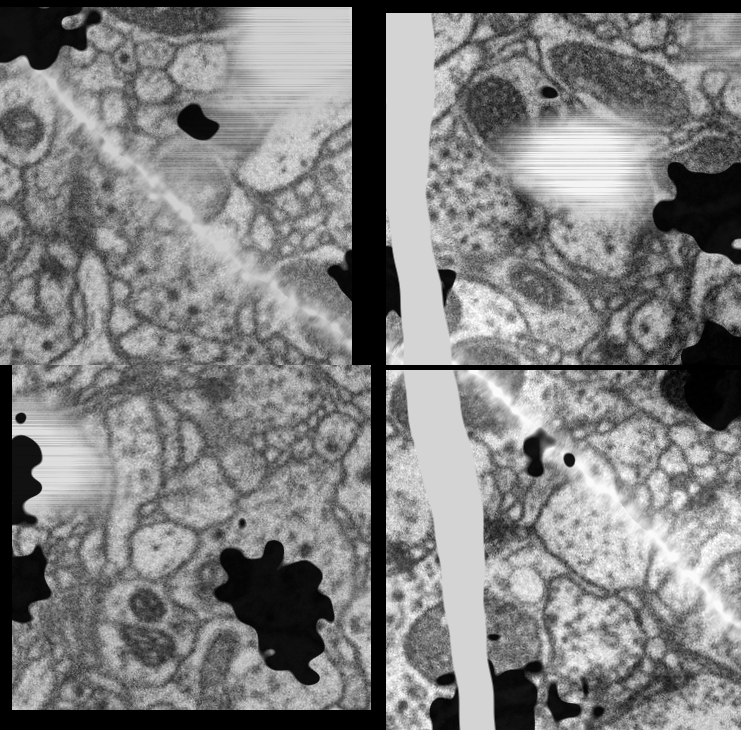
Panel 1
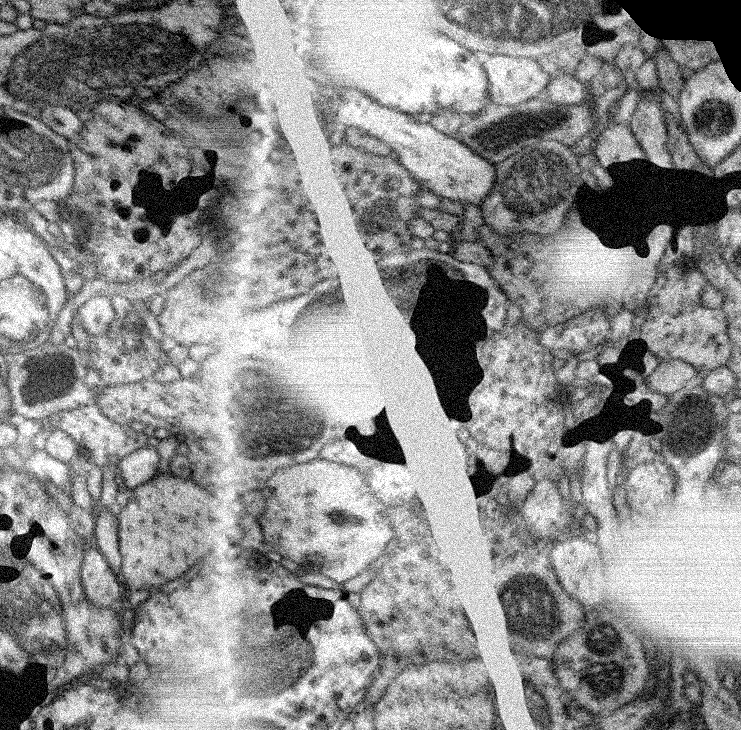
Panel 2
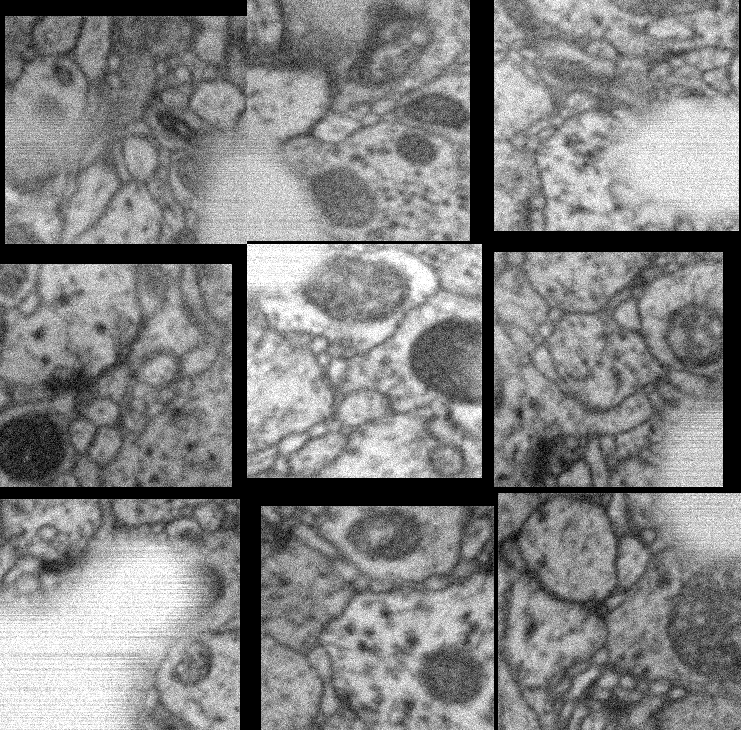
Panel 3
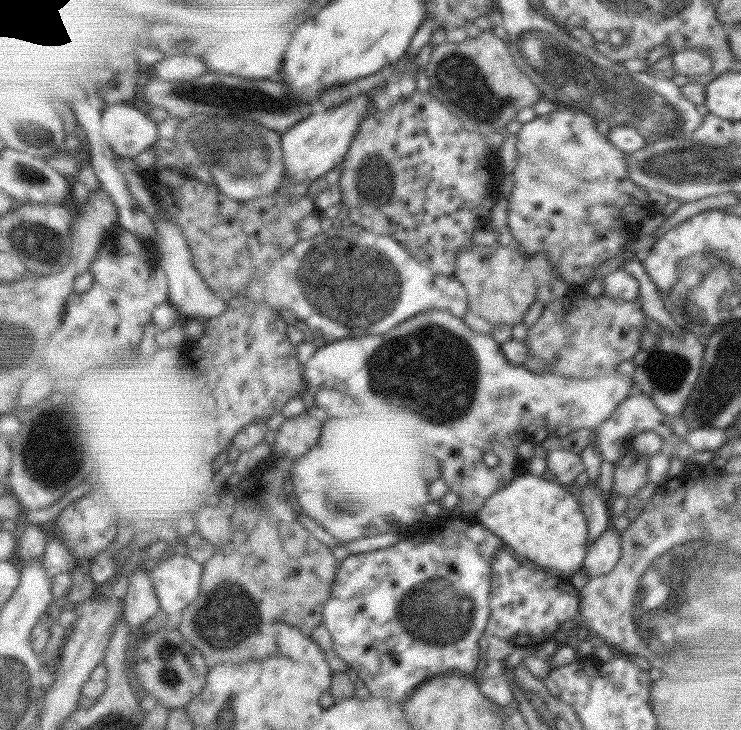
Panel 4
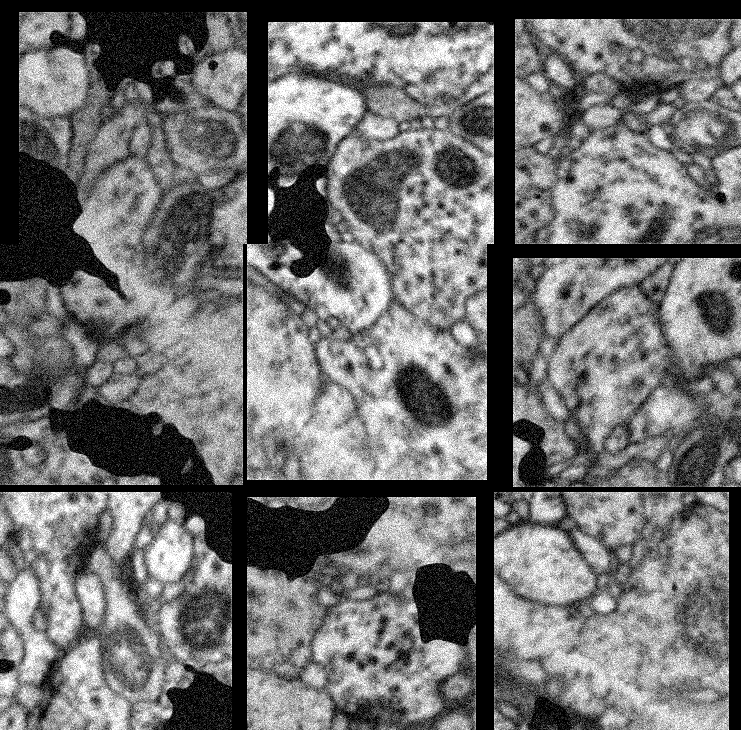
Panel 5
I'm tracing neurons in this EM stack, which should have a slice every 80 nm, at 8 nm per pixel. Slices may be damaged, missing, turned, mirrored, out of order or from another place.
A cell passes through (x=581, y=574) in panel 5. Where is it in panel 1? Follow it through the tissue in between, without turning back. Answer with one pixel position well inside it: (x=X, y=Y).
(x=600, y=537)

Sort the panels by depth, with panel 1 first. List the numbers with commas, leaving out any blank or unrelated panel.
1, 2, 4, 3, 5

